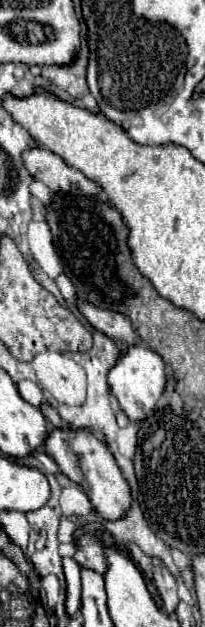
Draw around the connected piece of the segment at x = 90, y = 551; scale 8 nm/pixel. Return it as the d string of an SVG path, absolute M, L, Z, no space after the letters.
M91 536L81 538L73 558L77 560L77 564L81 568L93 568L93 572L97 572L101 576L105 576L105 572L107 572L107 560L105 560L103 546L99 540L95 540Z

